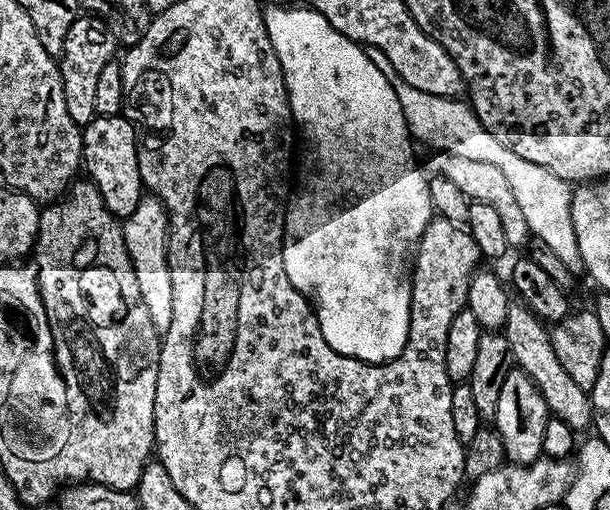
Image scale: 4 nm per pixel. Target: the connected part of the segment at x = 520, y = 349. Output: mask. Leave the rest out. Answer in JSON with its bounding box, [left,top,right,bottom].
[501,303,593,430]

